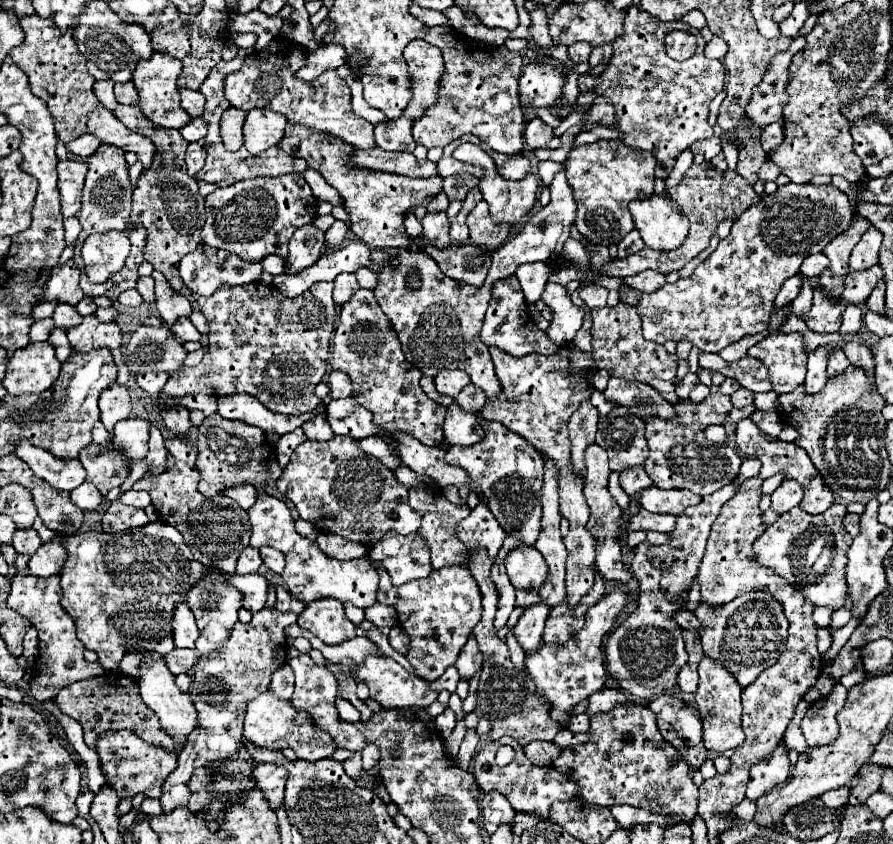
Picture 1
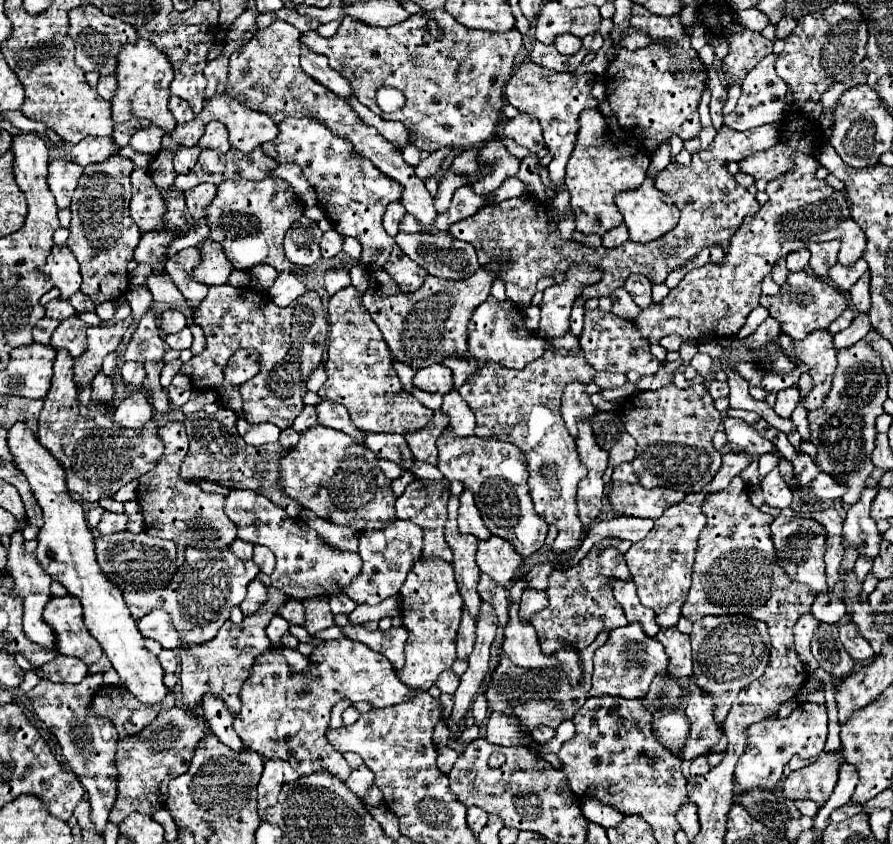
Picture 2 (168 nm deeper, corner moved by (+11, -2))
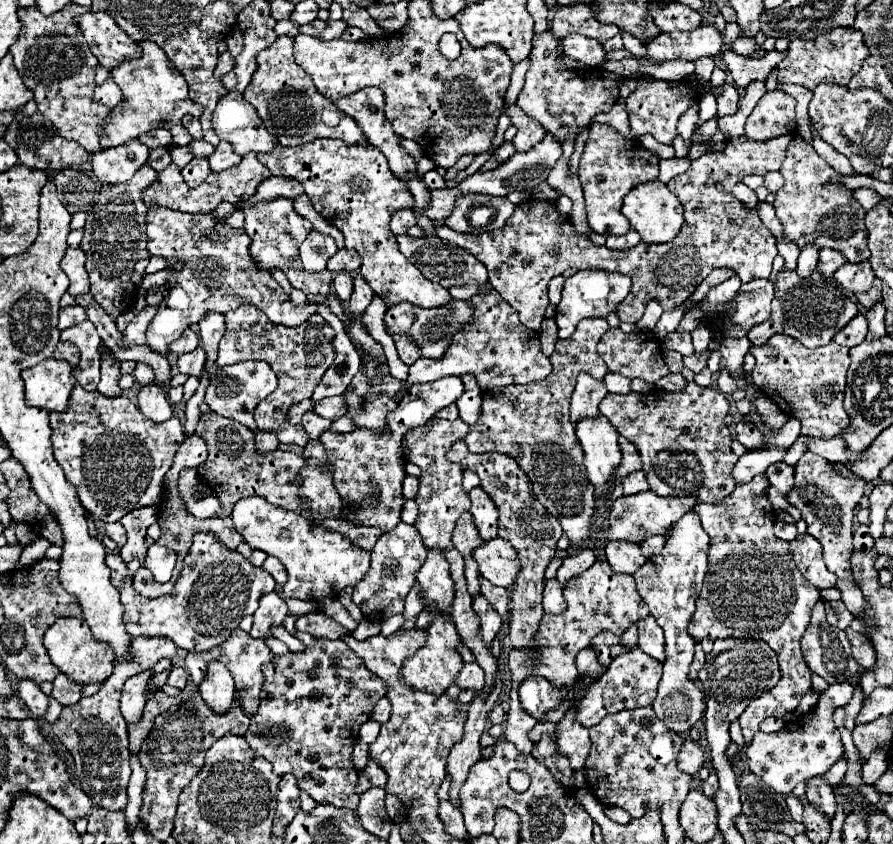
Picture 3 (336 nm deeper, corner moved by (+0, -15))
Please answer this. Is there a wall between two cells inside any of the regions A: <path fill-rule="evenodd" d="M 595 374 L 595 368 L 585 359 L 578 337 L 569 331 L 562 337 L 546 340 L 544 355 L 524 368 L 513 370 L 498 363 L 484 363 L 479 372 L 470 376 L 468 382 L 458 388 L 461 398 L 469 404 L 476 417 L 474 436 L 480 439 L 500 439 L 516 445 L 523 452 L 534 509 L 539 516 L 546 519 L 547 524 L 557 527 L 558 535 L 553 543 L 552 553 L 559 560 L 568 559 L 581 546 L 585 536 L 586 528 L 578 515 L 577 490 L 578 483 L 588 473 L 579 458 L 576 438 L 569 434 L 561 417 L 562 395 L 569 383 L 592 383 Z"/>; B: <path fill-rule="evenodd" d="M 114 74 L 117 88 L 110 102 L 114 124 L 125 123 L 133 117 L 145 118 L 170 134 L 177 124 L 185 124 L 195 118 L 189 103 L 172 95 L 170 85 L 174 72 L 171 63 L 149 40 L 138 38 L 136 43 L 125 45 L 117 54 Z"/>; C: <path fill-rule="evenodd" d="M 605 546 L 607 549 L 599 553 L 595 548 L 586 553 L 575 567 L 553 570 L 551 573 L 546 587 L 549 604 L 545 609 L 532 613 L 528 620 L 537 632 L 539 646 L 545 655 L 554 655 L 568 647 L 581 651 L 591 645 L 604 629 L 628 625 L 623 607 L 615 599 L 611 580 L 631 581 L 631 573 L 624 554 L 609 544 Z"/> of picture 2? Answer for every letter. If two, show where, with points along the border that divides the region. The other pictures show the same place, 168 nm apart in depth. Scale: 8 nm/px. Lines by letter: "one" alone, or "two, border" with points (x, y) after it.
A: one
B: two, border (172, 95), (168, 99), (167, 106), (177, 123)
C: one

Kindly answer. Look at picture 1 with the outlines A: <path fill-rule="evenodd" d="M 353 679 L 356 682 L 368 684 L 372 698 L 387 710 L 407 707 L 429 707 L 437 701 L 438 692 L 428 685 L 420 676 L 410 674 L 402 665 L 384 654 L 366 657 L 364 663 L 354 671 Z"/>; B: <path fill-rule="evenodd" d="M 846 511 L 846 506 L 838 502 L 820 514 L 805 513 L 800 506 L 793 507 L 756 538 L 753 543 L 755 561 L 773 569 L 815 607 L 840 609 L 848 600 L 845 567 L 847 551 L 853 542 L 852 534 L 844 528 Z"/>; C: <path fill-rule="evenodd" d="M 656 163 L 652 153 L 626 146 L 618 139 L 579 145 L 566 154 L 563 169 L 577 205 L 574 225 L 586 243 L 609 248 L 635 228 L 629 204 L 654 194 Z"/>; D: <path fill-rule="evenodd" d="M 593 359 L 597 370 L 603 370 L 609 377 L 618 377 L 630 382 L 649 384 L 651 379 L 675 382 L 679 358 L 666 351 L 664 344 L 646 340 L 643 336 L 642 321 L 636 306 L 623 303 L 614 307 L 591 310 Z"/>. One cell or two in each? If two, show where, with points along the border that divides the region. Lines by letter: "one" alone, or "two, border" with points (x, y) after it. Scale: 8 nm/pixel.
A: one
B: one
C: one
D: one

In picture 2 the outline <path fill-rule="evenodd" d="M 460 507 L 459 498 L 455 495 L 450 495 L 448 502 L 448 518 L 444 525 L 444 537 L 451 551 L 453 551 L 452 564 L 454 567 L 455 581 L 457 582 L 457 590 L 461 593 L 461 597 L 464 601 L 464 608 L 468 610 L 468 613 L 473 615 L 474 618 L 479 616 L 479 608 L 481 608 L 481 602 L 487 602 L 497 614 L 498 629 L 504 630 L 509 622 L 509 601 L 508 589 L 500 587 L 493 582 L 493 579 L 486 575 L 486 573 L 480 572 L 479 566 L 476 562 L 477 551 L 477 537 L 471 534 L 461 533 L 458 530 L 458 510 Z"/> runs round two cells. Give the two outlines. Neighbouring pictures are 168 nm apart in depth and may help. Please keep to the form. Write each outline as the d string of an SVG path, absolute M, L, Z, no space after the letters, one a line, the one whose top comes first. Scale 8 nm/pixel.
M450 495L448 502L448 518L444 525L444 537L451 551L457 590L461 593L464 608L474 618L479 616L481 598L477 594L477 584L480 579L480 569L476 562L477 537L461 533L458 530L459 498Z
M480 572L480 579L477 584L477 594L482 602L487 602L497 614L498 629L504 630L509 622L509 601L508 589L500 587L493 582L493 579Z

